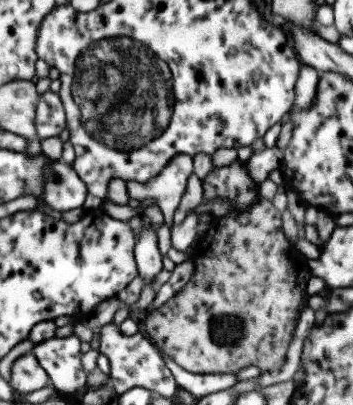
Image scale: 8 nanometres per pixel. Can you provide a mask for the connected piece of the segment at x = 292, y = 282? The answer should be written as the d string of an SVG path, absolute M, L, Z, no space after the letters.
M259 196L259 200L253 203L251 207L247 207L244 211L232 210L225 216L214 217L208 230L201 236L198 244L195 246L190 260L194 265L194 276L192 280L184 288L176 294L176 297L163 303L161 307L149 312L142 319L141 328L153 342L153 344L166 354L172 361L175 361L182 369L197 374L217 374L217 373L236 373L244 367L256 366L266 373L273 373L274 370L280 371L284 365L286 351L288 345L296 330L298 319L301 315L303 301L307 295L307 284L313 278L309 267L309 259L307 259L300 250L297 249L295 242L288 241L283 232L281 212L274 208L270 200Z

